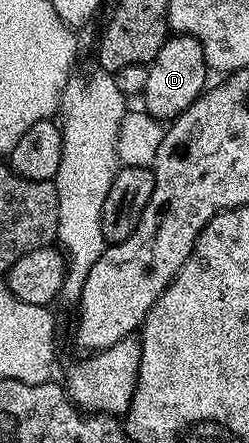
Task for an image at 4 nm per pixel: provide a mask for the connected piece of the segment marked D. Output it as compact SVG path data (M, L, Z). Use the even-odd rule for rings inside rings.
M186 33L170 36L163 43L159 55L155 55L155 59L149 62L148 66L149 74L143 94L143 100L145 100L143 109L156 121L162 123L173 121L180 113L187 111L187 107L191 107L191 103L195 103L195 99L200 97L207 88L207 82L205 82L207 66L203 47L199 39L188 37Z

